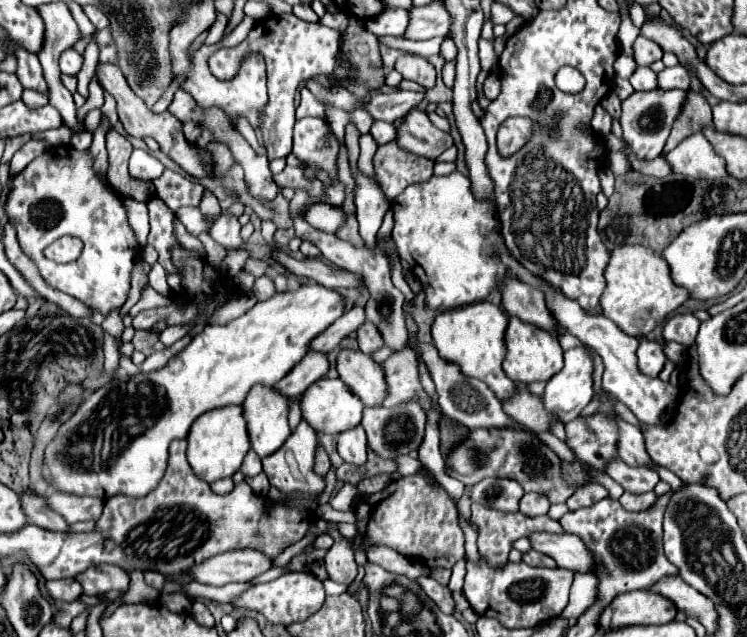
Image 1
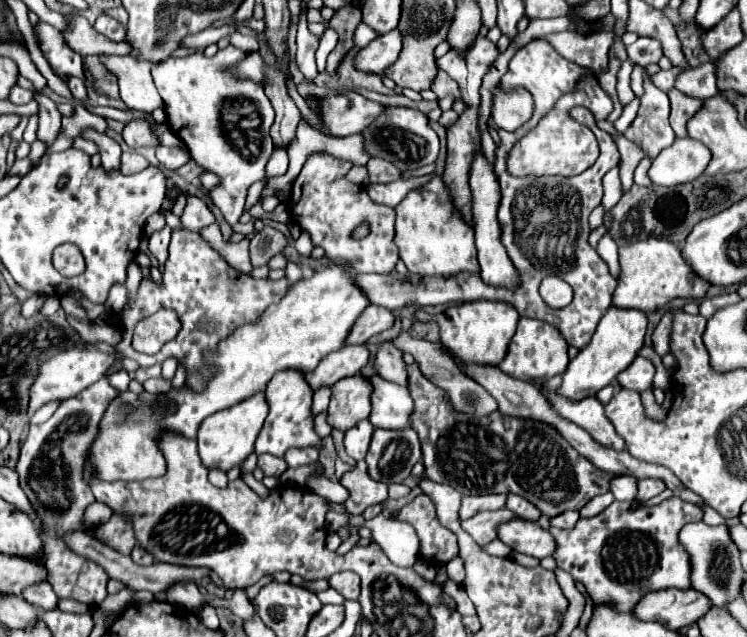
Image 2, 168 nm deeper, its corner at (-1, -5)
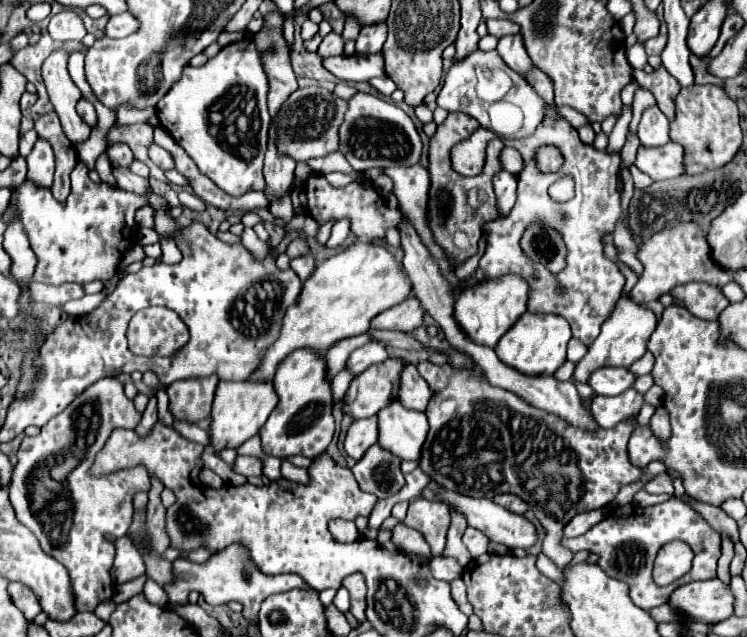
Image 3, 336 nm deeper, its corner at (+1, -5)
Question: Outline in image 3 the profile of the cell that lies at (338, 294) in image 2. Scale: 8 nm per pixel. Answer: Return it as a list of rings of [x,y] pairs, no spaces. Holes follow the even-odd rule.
[[[355,242],[351,248],[319,264],[303,282],[299,298],[285,310],[279,338],[263,352],[257,370],[247,378],[247,382],[273,380],[279,362],[295,350],[307,348],[323,356],[331,346],[335,346],[335,342],[367,332],[375,314],[407,300],[409,292],[411,284],[405,280],[403,270],[385,246]]]

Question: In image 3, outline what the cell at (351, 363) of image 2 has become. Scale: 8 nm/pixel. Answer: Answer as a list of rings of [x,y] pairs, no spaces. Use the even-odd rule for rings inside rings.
[[[369,342],[357,350],[351,352],[345,368],[351,372],[351,374],[361,374],[363,370],[367,370],[369,366],[373,364],[379,364],[387,360],[387,352],[385,352],[385,346],[381,342]]]

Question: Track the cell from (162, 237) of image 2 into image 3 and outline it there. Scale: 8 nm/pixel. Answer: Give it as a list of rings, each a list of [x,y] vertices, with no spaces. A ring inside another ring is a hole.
[[[161,238],[159,244],[161,244],[161,250],[163,250],[161,262],[165,262],[165,264],[175,264],[175,262],[181,260],[181,258],[179,258],[179,250],[177,250],[177,246],[175,246],[175,242],[173,242],[171,238]]]

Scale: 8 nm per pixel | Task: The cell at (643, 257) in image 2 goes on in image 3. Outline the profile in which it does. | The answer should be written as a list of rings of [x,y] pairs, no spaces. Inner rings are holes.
[[[689,222],[653,234],[649,240],[637,246],[637,258],[643,264],[643,272],[629,294],[635,304],[647,304],[651,300],[657,300],[663,294],[669,294],[673,288],[689,282],[705,282],[721,288],[731,280],[731,276],[719,266],[715,266],[715,262],[711,260],[705,232]]]

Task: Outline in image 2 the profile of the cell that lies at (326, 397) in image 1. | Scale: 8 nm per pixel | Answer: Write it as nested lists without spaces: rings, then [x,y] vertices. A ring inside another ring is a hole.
[[[349,376],[333,384],[333,396],[329,404],[329,424],[335,430],[349,430],[359,420],[371,414],[373,384],[365,376]]]

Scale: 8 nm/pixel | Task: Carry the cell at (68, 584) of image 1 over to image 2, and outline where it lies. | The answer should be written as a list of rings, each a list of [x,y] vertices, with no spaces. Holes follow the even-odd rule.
[[[41,580],[41,582],[35,582],[33,586],[27,586],[23,590],[23,598],[29,602],[29,604],[35,604],[43,610],[53,610],[57,608],[57,596],[51,588],[51,584],[47,580]]]

